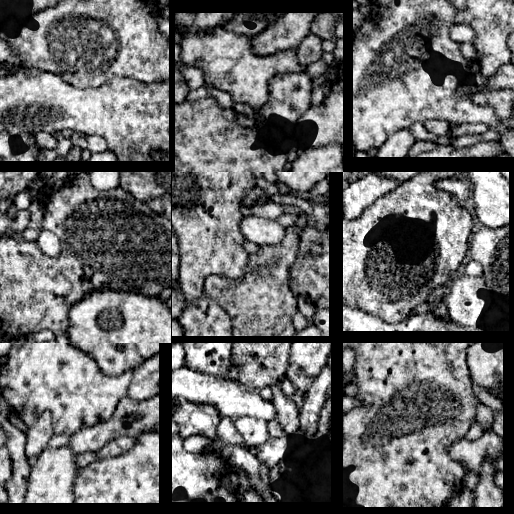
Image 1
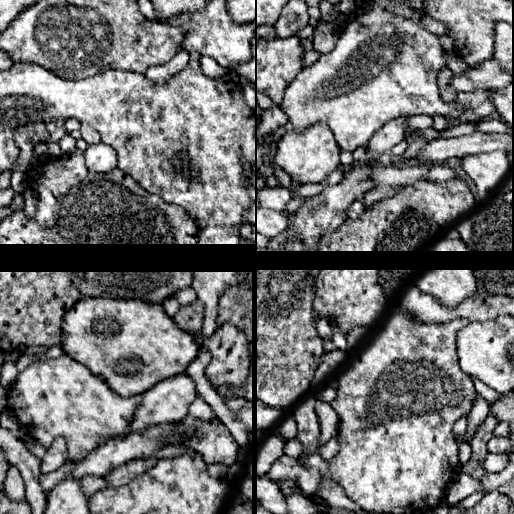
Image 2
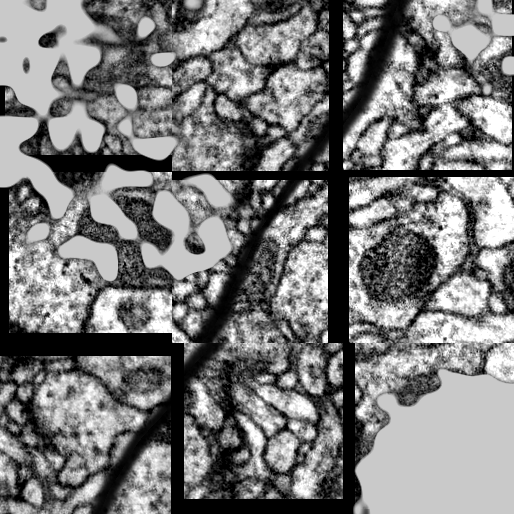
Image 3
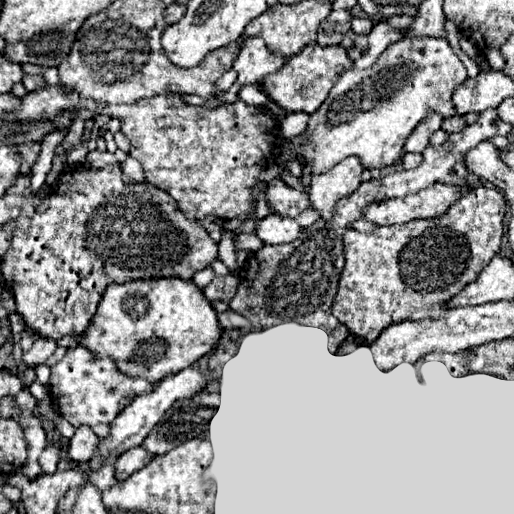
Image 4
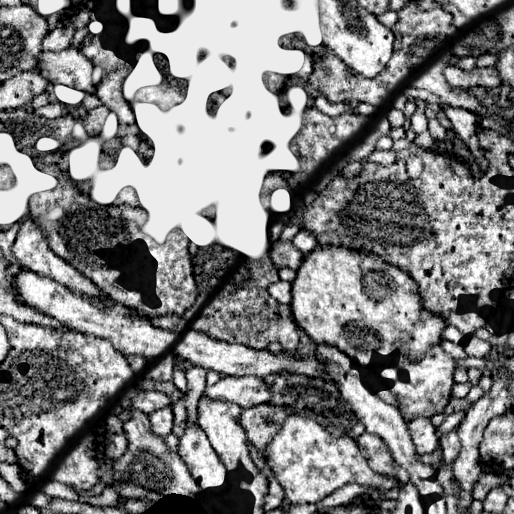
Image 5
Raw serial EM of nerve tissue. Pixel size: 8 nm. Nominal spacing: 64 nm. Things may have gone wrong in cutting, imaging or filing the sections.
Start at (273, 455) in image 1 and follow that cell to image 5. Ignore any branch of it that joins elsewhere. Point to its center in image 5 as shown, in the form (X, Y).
(196, 452)

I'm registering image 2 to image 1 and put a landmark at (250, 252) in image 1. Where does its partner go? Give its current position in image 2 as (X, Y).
(266, 245)

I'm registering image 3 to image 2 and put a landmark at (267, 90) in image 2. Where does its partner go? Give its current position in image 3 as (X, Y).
(280, 117)

